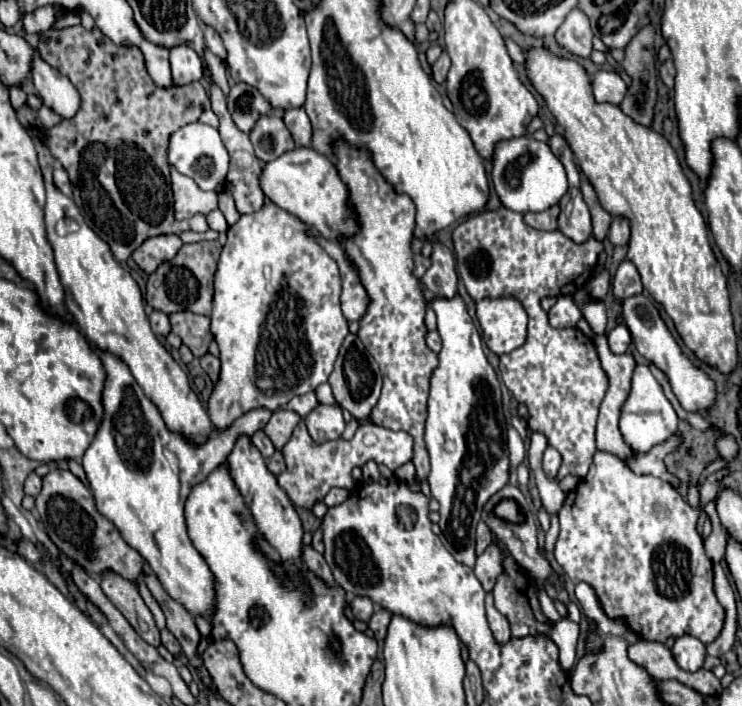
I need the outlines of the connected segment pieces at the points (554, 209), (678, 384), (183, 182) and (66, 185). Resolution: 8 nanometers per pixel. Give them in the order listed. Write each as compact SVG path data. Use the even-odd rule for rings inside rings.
M550 206L544 212L538 214L524 214L524 222L536 230L556 230L558 228L558 214L560 214L560 206Z
M642 292L642 294L626 298L622 302L622 316L624 316L624 322L626 322L628 330L630 330L630 334L632 334L636 350L646 360L650 360L652 364L656 364L668 376L672 392L680 400L682 408L686 412L704 412L704 410L708 410L712 406L712 402L714 402L714 382L702 370L694 368L690 364L690 360L682 354L680 346L676 344L676 340L668 332L666 324L662 322L660 312L658 312L652 296L648 296L646 292Z
M172 168L172 192L174 192L174 216L178 220L192 218L194 214L208 214L218 208L218 194L204 192L198 184Z
M56 162L56 166L54 166L54 184L56 184L56 188L58 188L62 194L72 196L72 186L70 186L68 174L66 174L66 170L62 168L60 162Z

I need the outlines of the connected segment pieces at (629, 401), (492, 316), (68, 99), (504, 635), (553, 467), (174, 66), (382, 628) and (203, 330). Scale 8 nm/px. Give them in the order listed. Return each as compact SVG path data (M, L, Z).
M636 366L634 376L632 376L632 388L630 388L630 394L622 406L622 414L620 414L620 432L622 432L626 446L634 454L646 454L654 446L664 444L670 436L674 436L678 430L678 422L680 420L678 420L670 400L664 396L664 390L658 384L658 380L652 376L650 368Z
M484 298L476 304L476 316L488 348L506 354L520 348L528 336L528 314L516 298Z
M38 54L30 64L30 76L42 102L48 108L52 108L62 118L72 118L76 114L80 102L78 92L74 90L74 86L66 76L62 76L56 68L44 62Z
M486 594L486 614L488 614L488 624L490 624L490 630L496 638L498 644L508 644L510 642L510 626L506 622L506 618L494 608L494 602L492 602L492 594Z
M548 446L546 452L544 452L544 458L542 458L542 470L546 472L546 476L554 478L556 472L558 472L558 468L560 468L560 464L562 464L562 456L558 454L558 450L554 450L552 446Z
M178 46L170 50L170 70L174 86L188 86L202 80L202 60L190 46Z
M380 608L380 610L376 610L376 612L372 614L368 626L370 626L370 630L374 632L374 638L376 638L376 640L382 640L382 638L386 636L390 618L392 618L392 614L390 614L388 610L384 610L384 608Z
M174 312L170 314L172 332L182 338L182 342L192 350L196 358L208 354L208 346L214 340L210 332L210 318L194 312Z

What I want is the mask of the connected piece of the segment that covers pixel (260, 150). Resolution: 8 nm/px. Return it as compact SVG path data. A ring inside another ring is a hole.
M280 114L260 116L250 132L250 142L262 162L270 162L278 158L278 154L284 154L296 146Z

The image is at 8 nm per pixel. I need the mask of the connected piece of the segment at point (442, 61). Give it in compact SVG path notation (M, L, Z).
M442 52L442 54L440 54L440 58L434 62L432 70L434 70L432 78L434 78L438 84L442 84L442 82L446 80L448 70L450 70L450 58L448 58L448 54L446 54L446 52Z

